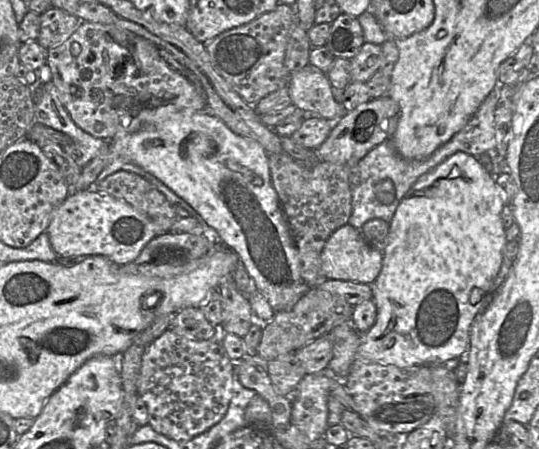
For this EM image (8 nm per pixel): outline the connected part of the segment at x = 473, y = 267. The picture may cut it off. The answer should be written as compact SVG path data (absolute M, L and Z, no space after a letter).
M458 151L420 176L400 201L392 221L382 268L371 285L376 319L365 333L356 358L401 368L444 364L459 359L467 363L470 329L476 316L491 302L489 293L501 267L507 243L501 212L507 204L504 189L472 156Z

